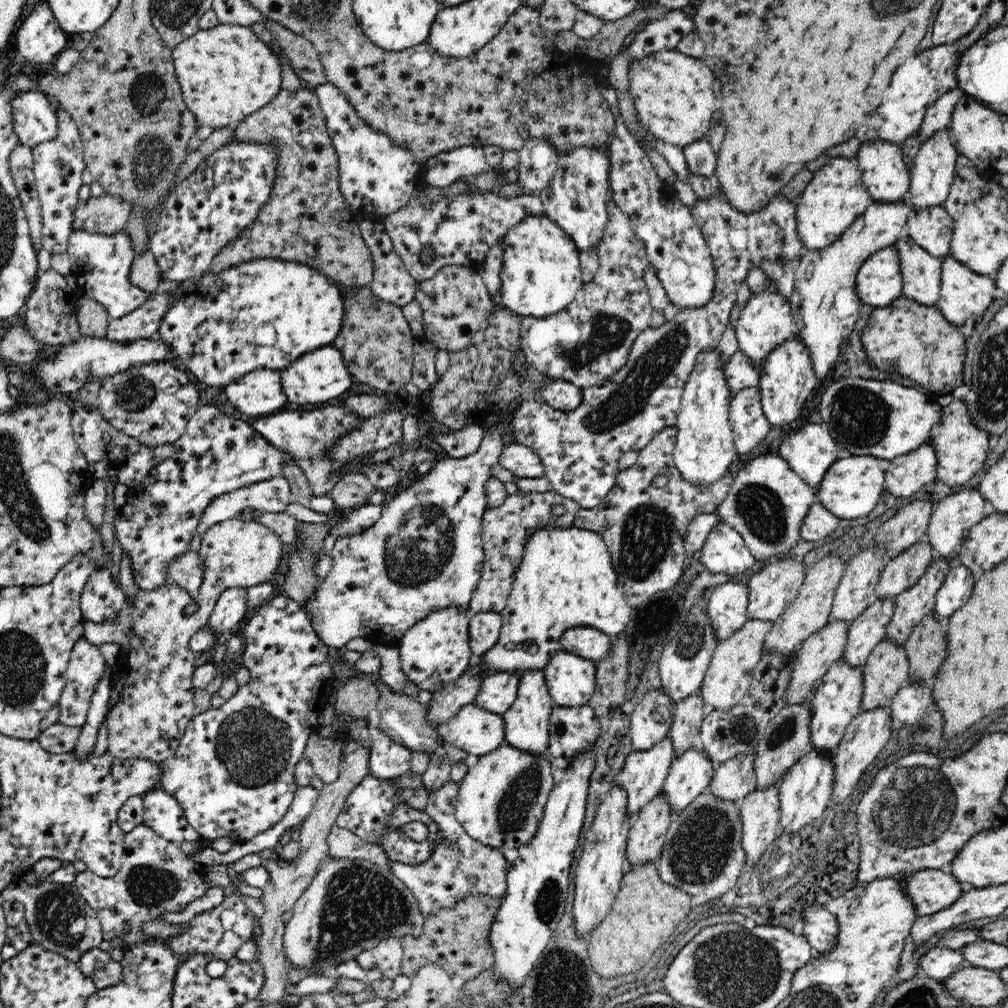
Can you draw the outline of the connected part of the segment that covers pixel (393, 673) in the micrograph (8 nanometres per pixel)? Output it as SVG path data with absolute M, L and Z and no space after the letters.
M376 644L373 648L378 652L380 658L380 670L378 678L386 683L394 693L404 694L406 686L406 675L401 667L399 649L393 645Z

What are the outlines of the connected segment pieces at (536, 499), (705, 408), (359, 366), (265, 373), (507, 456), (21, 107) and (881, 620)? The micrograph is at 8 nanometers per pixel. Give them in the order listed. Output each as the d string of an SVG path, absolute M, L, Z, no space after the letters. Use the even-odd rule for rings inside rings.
M552 489L540 493L509 494L500 508L490 508L485 511L482 520L483 549L485 550L484 564L481 577L475 593L472 595L469 610L471 614L479 612L497 612L506 606L508 596L513 587L517 568L520 566L523 550L529 536L546 527L570 528L574 526L577 513L581 507L575 500L562 496ZM562 505L566 514L556 518L550 514L553 506Z
M716 349L702 351L697 356L696 368L686 384L677 416L676 445L672 452L674 464L684 480L696 487L717 483L736 464L738 452L734 447L729 419L731 392L725 383L723 363Z
M370 286L357 288L352 293L350 298L345 298L342 328L333 345L342 353L356 380L382 391L390 390L393 396L411 380L415 337L402 309L376 297Z
M258 369L228 384L224 391L228 401L241 413L264 417L290 408L280 380L279 371Z
M507 442L498 463L519 478L544 478L546 469L541 458L522 444Z
M40 90L21 92L13 100L14 126L19 142L34 148L58 134L56 103Z
M895 597L877 599L848 624L842 660L850 667L862 667L877 644L886 639L888 622L894 614Z

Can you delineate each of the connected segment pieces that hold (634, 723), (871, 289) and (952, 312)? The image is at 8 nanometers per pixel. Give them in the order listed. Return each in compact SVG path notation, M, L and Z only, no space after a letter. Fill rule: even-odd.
M662 689L646 694L630 717L632 751L647 751L666 738L674 710L675 704Z
M896 245L880 248L864 261L855 282L864 308L882 308L903 295L901 264Z
M948 256L942 259L941 264L941 293L937 304L944 318L956 327L964 324L977 323L985 315L989 314L990 306L994 302L992 292L996 290L995 279L992 276L982 276L966 268L962 263Z

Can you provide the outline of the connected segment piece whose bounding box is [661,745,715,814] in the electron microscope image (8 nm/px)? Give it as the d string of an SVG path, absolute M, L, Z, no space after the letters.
M696 746L676 757L670 764L662 786L670 814L682 812L695 798L708 791L714 764Z

